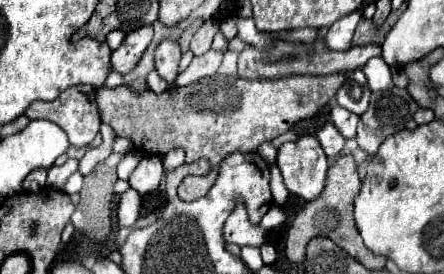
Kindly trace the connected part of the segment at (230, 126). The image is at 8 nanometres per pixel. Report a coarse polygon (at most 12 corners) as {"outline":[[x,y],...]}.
{"outline":[[347,73],[209,77],[135,95],[99,87],[101,121],[135,151],[183,147],[211,173],[315,117]]}

